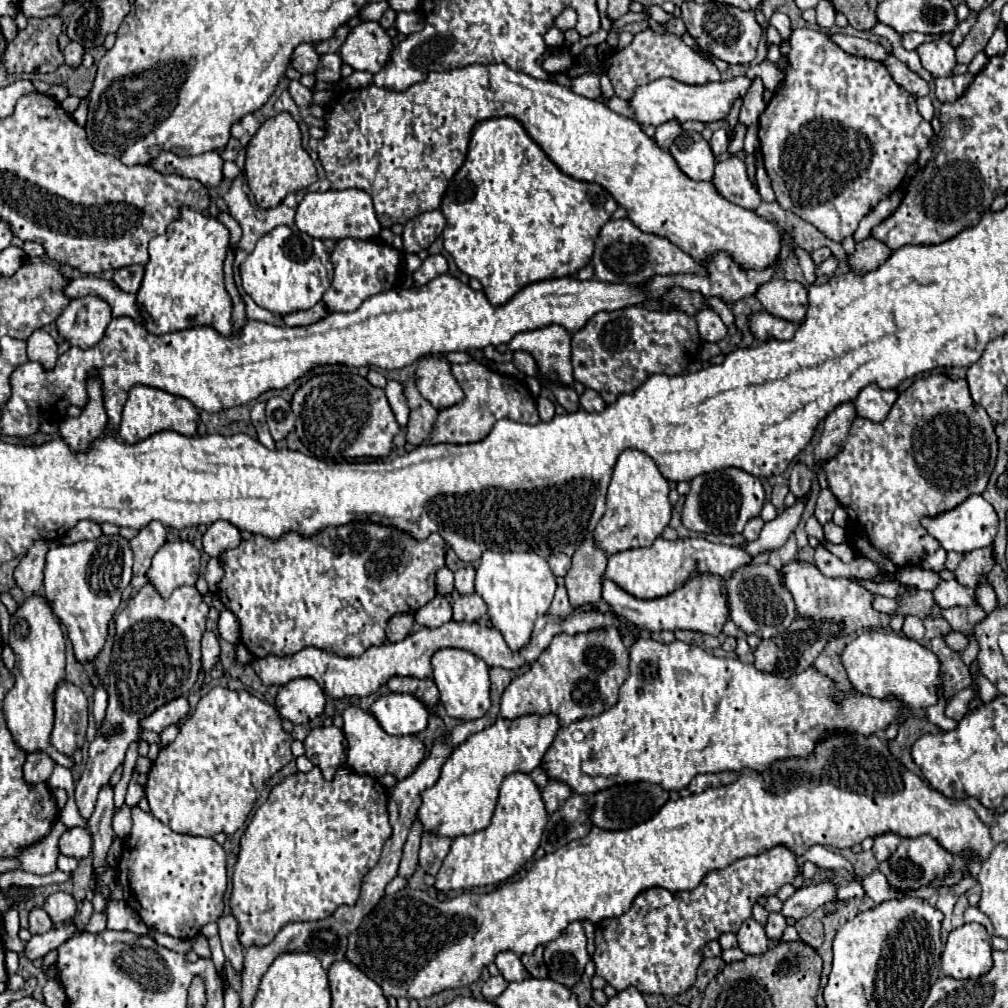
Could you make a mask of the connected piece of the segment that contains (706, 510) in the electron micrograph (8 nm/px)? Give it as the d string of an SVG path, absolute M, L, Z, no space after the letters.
M724 468L724 470L716 470L716 472L710 472L710 474L702 474L702 476L696 476L692 482L690 482L690 492L686 496L686 502L684 502L684 510L682 510L682 524L688 528L688 530L696 530L696 532L708 532L708 534L740 534L744 530L744 524L752 518L752 516L758 516L762 506L764 506L764 488L762 488L762 482L740 470L740 468Z

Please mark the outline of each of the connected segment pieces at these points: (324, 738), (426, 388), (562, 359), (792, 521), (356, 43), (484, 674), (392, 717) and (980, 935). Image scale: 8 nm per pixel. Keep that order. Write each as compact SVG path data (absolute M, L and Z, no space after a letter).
M336 726L314 728L304 740L306 758L322 770L326 780L332 780L336 774L336 768L346 764L342 742L344 742L344 736Z
M426 356L418 362L416 388L436 410L464 400L464 392L450 372L450 362L436 356Z
M552 324L546 328L520 332L508 342L508 350L524 350L534 356L538 364L538 374L554 384L572 386L572 364L568 362L570 356L570 332L564 326Z
M810 492L808 496L804 496L804 500L796 500L794 506L790 508L784 508L782 514L778 514L772 522L766 522L758 540L752 540L752 542L744 542L742 548L750 554L750 556L758 556L762 552L774 552L778 550L780 546L784 546L784 542L788 540L788 536L794 532L794 528L798 526L800 522L800 516L804 512L804 506L810 498Z
M368 20L350 32L340 48L340 56L344 64L350 64L354 70L376 74L384 68L384 64L388 64L392 48L394 46L386 30L378 22Z
M442 648L432 656L434 682L440 690L440 700L448 712L448 716L458 720L474 720L484 716L490 708L490 676L488 666L476 654L458 650L458 648Z
M384 694L372 706L370 714L388 734L418 734L428 724L426 706L410 694Z
M964 924L948 934L942 970L950 978L980 978L992 968L990 934L982 924Z

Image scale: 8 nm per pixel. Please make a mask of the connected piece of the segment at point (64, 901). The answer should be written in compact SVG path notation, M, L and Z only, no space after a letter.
M56 892L56 894L50 894L46 898L44 910L50 916L50 920L54 922L54 926L62 926L76 916L76 902L70 894Z

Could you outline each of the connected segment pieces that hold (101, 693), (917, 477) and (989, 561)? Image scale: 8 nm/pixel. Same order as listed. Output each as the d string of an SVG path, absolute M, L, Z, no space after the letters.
M98 686L94 692L94 704L92 704L92 714L96 718L96 724L100 726L106 714L106 706L108 706L108 692L106 686Z
M946 374L918 378L898 396L884 422L876 424L866 418L856 418L842 452L824 466L830 492L848 512L848 546L856 556L876 562L886 576L896 574L900 568L916 566L926 554L934 554L940 548L940 542L924 532L920 520L924 516L940 516L940 512L956 508L956 504L962 504L968 496L982 494L994 470L996 454L994 424L986 410L972 400L966 380L950 380Z
M980 548L964 554L964 560L956 568L956 580L964 586L978 586L984 576L990 574L994 566L994 556L990 548Z

